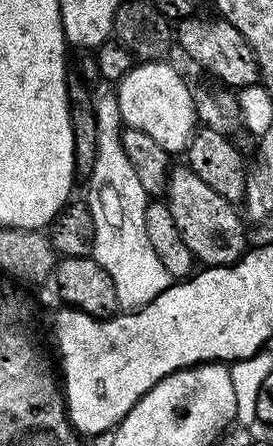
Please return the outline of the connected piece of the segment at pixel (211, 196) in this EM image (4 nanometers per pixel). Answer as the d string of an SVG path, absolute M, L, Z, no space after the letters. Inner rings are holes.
M186 164L171 167L166 201L170 216L174 216L174 224L178 224L178 232L182 240L186 240L186 248L190 248L197 263L205 267L231 266L249 249L250 242L244 239L245 219L241 211L233 203L222 200L222 196L218 196L218 192L209 188L200 177L194 176L194 172Z

